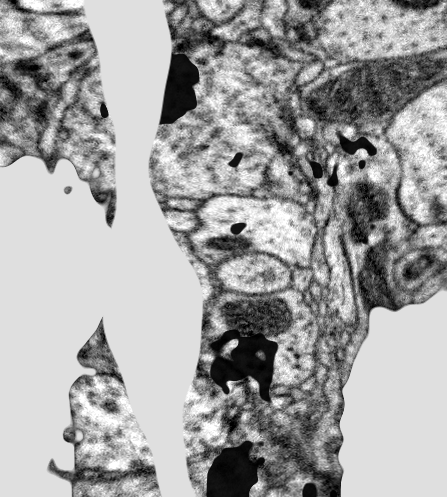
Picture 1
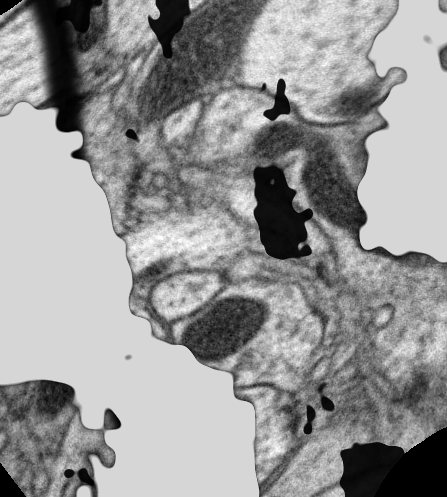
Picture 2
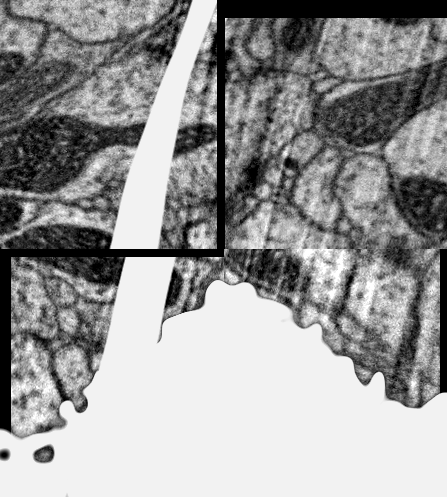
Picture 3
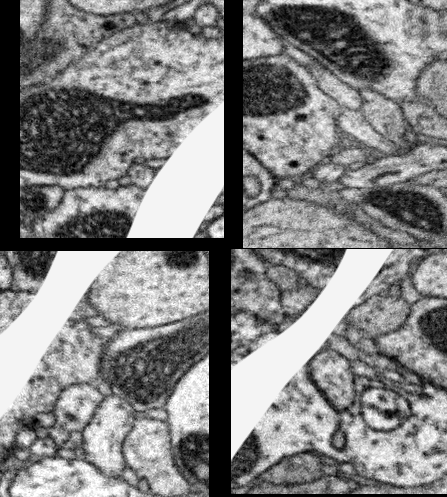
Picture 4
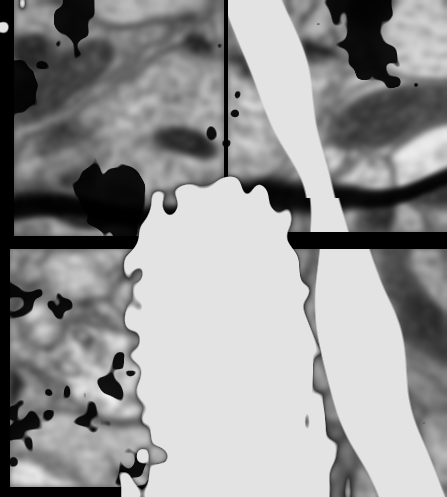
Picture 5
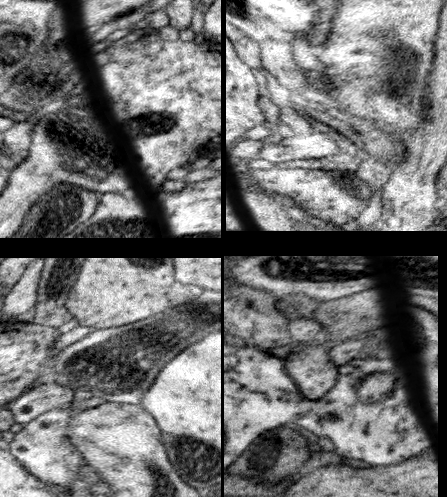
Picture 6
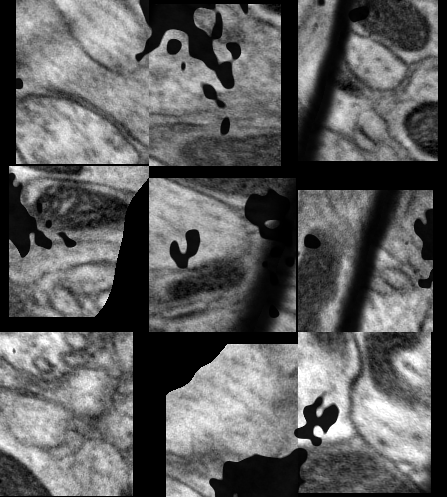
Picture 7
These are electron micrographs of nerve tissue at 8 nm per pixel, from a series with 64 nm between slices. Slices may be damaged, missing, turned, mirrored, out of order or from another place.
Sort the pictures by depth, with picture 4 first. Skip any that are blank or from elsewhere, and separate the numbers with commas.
4, 3, 6, 5, 7, 2, 1

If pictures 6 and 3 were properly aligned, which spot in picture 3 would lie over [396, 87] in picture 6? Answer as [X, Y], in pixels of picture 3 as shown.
[396, 345]

